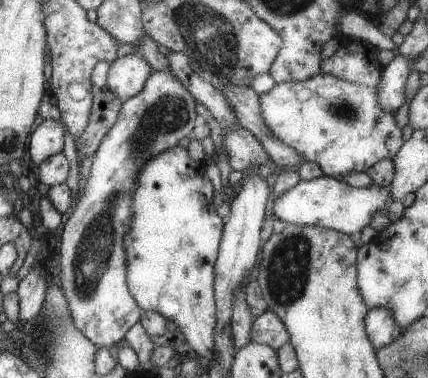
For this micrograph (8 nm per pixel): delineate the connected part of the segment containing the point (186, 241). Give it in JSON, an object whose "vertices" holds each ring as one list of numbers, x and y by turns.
{"vertices":[[180,145,164,150,156,158,148,160,146,166,140,170,136,178,136,188,132,196,132,224,126,236,124,236,124,250,126,250,126,276,127,285,132,298,138,303,138,306,144,311,154,311,161,314,166,320,172,320,184,334,188,344,193,351,200,357,204,356,208,361,214,356,214,330,217,324,216,303,215,303,215,264,219,255,219,246,222,240,223,228,225,225,224,215,219,213,213,205,214,186,206,174,206,168,203,161,196,162,188,154,188,150]]}

